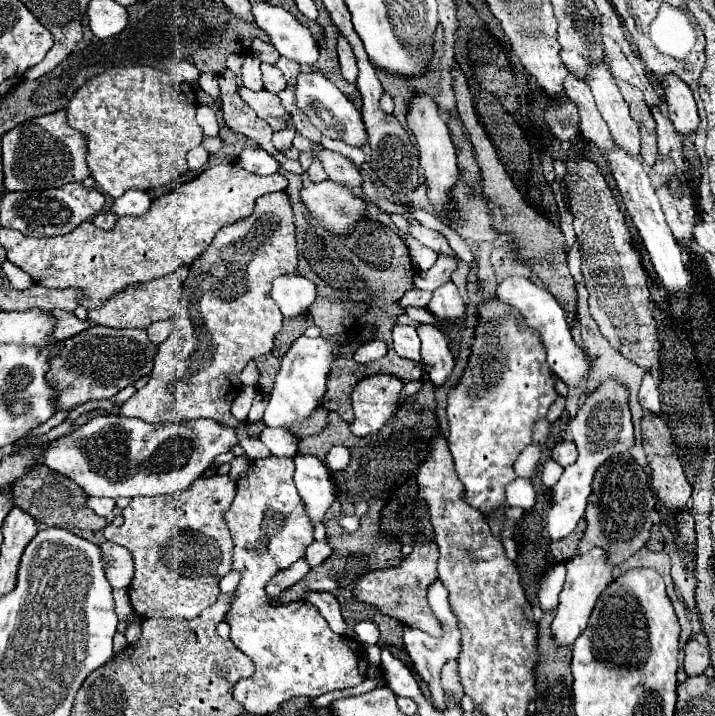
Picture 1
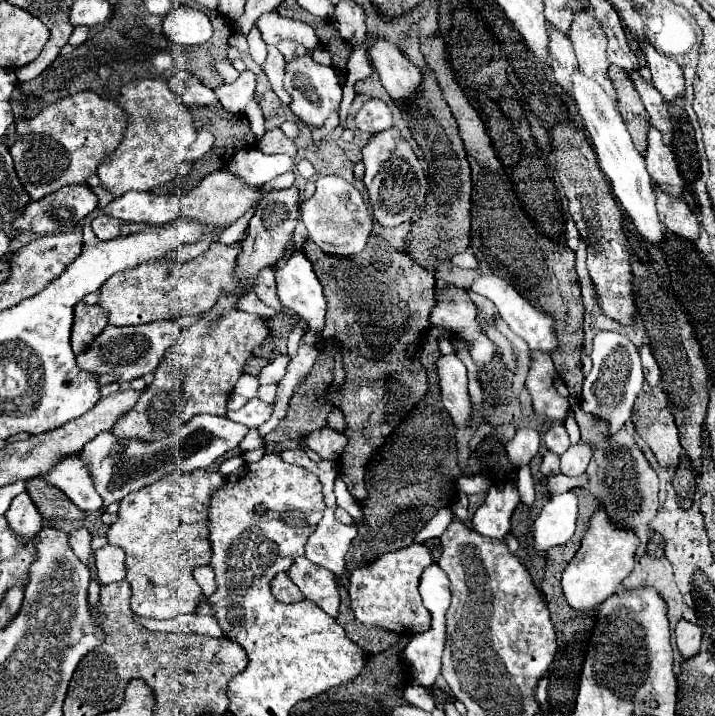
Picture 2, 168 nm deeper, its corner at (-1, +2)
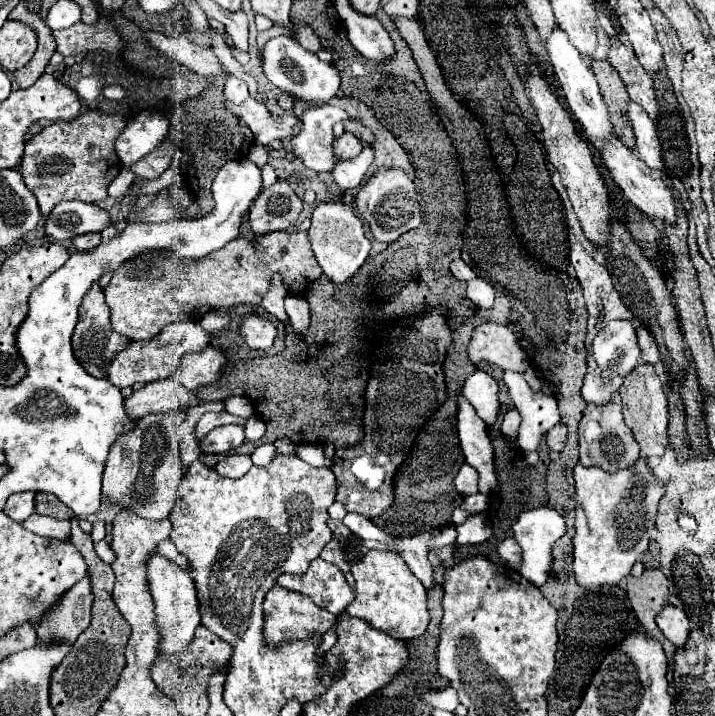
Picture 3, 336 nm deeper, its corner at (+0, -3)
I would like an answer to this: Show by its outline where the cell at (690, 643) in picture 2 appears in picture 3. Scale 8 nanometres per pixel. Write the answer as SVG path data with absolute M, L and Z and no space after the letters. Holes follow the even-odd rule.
M664 605L664 609L656 615L656 625L664 633L664 637L670 639L676 647L682 647L686 643L690 633L690 623L680 607Z

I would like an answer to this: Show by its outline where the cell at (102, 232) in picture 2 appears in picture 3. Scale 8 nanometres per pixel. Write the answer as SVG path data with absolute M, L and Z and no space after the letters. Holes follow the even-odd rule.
M86 233L76 239L72 239L72 251L88 251L100 245L100 235L98 233Z

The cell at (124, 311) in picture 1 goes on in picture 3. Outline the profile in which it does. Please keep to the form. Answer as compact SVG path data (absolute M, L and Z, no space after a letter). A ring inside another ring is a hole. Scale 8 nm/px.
M308 231L238 237L204 259L180 259L176 251L152 251L152 255L124 261L114 271L104 295L112 313L112 327L132 341L150 341L174 321L194 321L212 309L236 303L260 305L276 273L290 291L306 291L320 279L322 271L314 259Z

